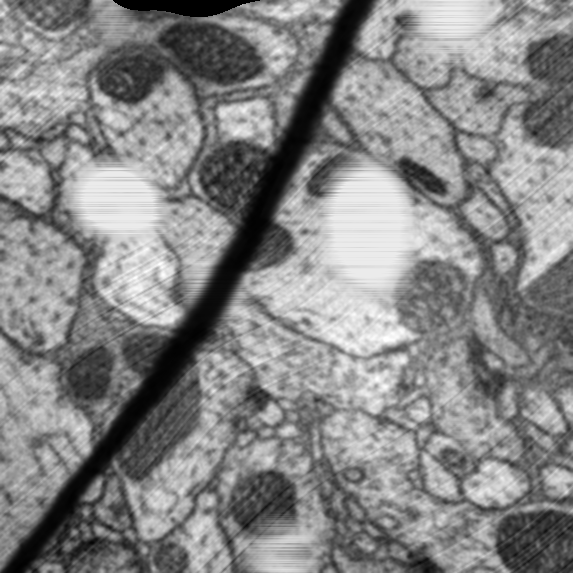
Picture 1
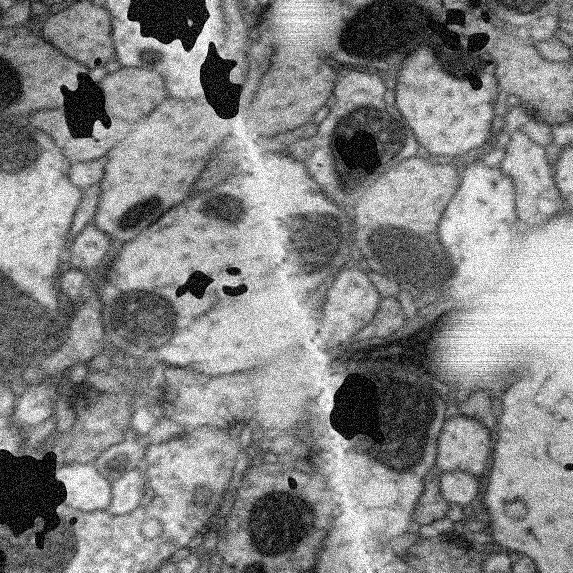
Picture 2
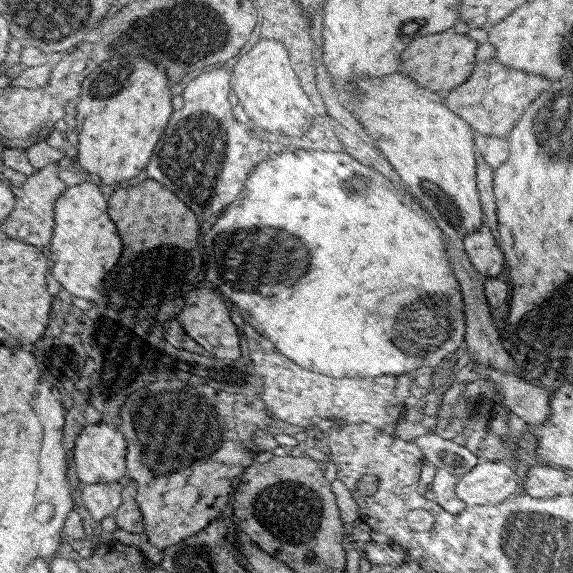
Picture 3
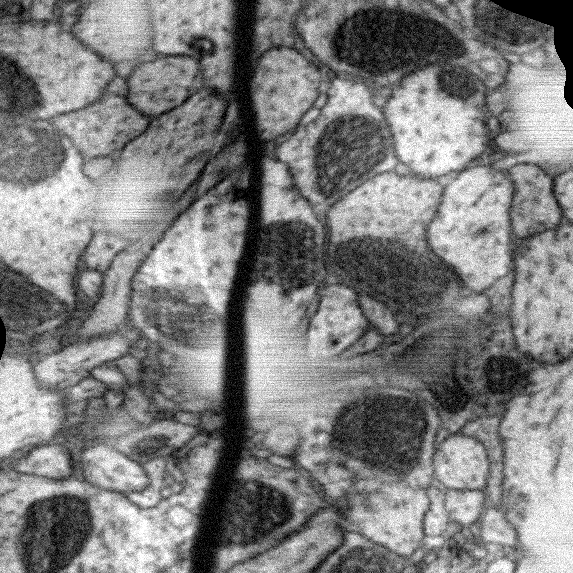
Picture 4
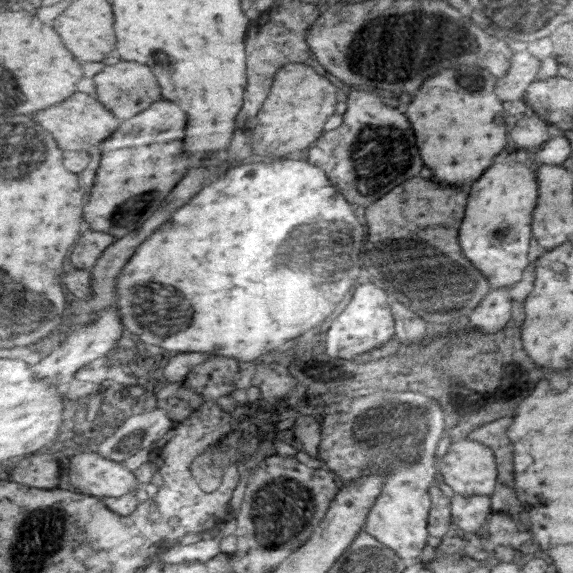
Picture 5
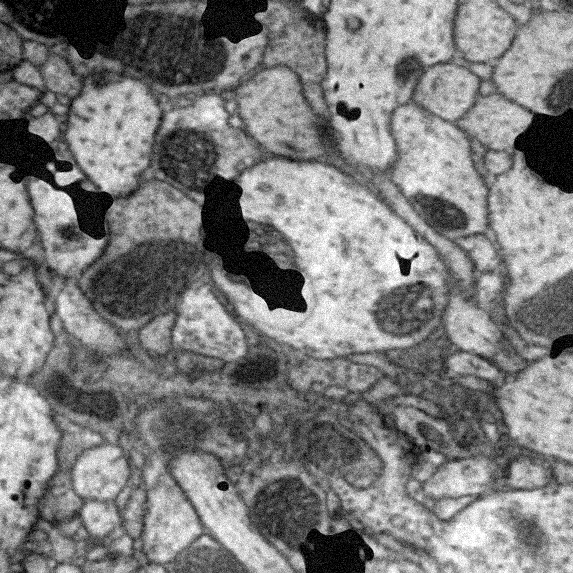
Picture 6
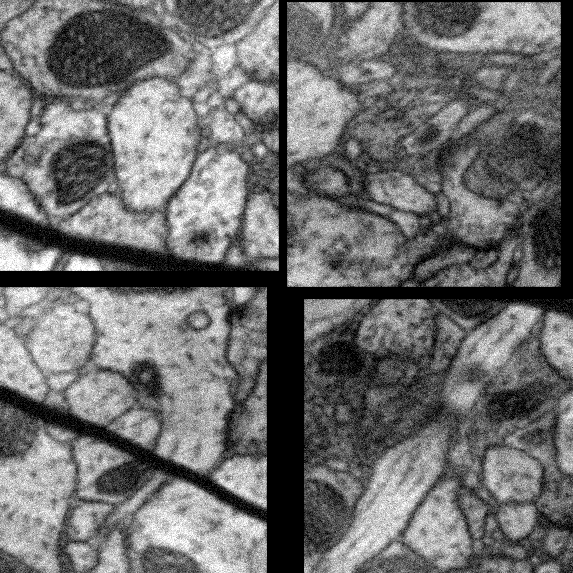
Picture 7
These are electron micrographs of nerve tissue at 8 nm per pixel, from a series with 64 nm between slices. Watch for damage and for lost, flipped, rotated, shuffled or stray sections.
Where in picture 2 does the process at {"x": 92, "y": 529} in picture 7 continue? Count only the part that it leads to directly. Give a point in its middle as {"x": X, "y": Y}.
{"x": 92, "y": 246}

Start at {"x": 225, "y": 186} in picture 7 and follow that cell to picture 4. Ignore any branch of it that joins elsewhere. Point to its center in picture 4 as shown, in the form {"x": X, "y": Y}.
{"x": 473, "y": 237}

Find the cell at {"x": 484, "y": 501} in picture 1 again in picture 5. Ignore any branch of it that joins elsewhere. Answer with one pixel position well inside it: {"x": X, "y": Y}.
{"x": 92, "y": 475}

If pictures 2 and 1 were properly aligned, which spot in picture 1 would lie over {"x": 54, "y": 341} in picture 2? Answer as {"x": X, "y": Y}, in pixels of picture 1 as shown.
{"x": 509, "y": 325}

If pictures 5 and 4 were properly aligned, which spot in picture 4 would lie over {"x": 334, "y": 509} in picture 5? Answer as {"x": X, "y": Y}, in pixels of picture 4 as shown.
{"x": 319, "y": 512}

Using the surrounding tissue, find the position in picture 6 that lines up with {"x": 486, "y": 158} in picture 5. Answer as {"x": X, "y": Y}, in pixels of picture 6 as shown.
{"x": 86, "y": 158}

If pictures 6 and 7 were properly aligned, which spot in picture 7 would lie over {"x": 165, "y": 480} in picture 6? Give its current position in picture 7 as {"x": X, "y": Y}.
{"x": 439, "y": 481}

